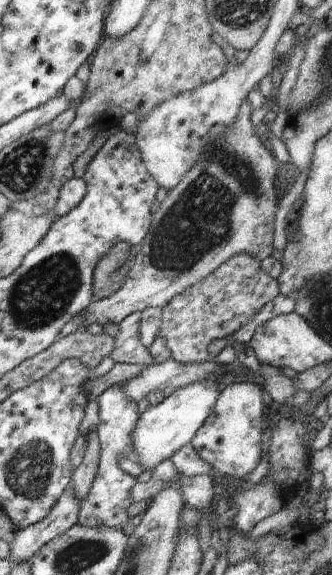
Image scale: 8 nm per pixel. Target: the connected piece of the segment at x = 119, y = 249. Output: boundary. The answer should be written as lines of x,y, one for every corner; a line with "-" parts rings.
124,245
115,246
114,251
106,255
95,268
93,293
97,298
105,299
118,292
127,278
123,269
124,255
128,249

